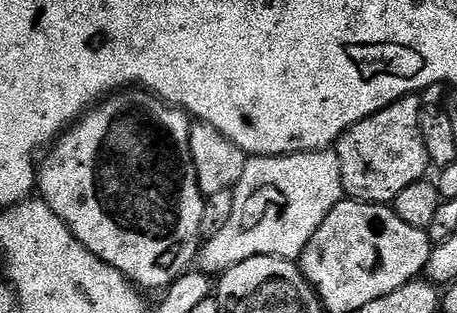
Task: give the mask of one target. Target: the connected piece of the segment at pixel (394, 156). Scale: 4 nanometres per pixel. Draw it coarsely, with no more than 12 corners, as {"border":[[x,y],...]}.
{"border":[[407,95],[338,138],[342,190],[390,205],[432,164]]}

